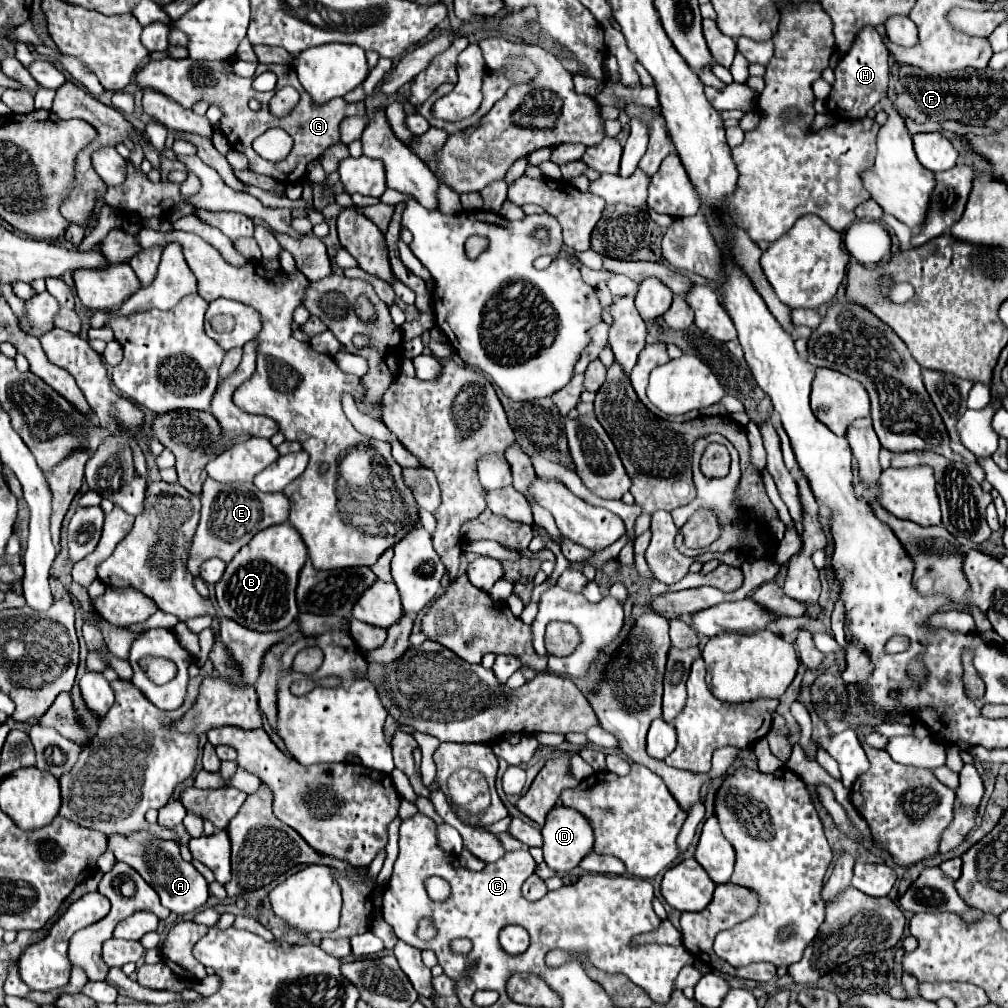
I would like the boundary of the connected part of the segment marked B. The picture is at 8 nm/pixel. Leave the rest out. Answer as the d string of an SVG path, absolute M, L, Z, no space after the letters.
M288 523L274 525L254 535L252 541L226 565L222 579L216 583L216 601L222 615L246 629L264 633L288 627L298 615L294 591L306 559L306 545L300 533Z

